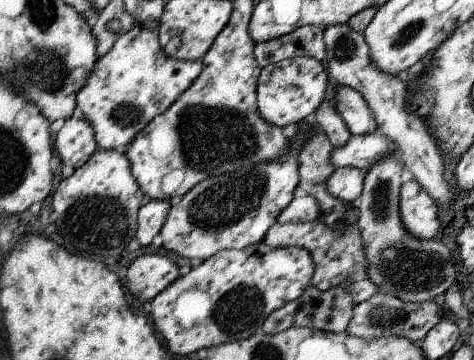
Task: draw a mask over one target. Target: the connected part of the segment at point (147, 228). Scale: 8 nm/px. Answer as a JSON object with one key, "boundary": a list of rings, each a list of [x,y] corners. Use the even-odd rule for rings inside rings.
{"boundary":[[[149,199],[139,211],[139,226],[137,240],[141,246],[149,246],[151,240],[159,234],[166,224],[170,208],[173,204],[172,199],[167,201]]]}

